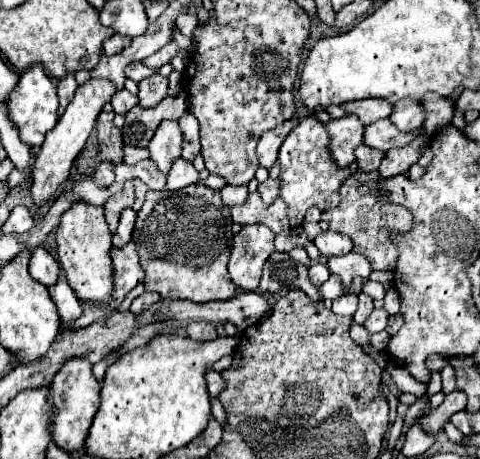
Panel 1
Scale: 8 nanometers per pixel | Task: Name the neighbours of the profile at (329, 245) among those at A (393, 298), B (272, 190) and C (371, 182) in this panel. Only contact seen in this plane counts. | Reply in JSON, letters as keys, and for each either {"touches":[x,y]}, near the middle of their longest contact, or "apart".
{"A":"apart","B":"apart","C":{"touches":[344,234]}}

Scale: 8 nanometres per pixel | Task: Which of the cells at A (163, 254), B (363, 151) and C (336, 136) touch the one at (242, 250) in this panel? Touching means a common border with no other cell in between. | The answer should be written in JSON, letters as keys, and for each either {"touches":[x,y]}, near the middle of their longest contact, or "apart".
{"A":{"touches":[227,264]},"B":"apart","C":"apart"}

